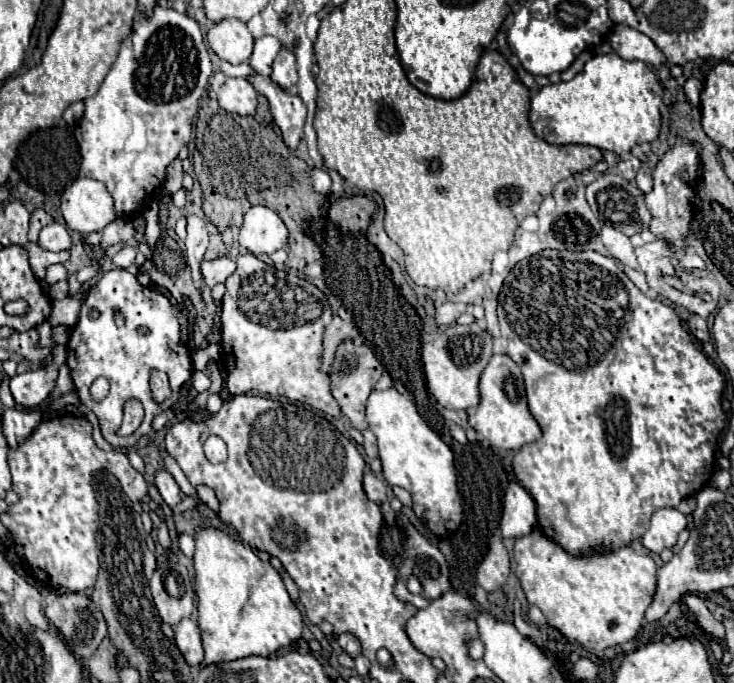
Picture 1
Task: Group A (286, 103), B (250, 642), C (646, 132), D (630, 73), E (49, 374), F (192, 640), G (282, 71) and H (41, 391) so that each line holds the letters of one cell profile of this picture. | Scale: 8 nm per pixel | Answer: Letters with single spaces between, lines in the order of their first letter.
A
B
C D
E H
F
G

